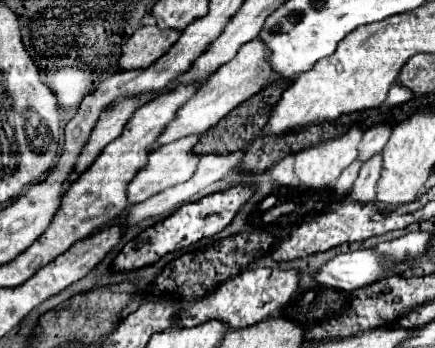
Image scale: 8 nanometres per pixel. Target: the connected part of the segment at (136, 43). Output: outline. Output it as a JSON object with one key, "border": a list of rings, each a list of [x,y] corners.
{"border":[[[156,26],[138,28],[122,46],[120,70],[142,70],[154,64],[180,38],[180,32],[162,32]]]}

